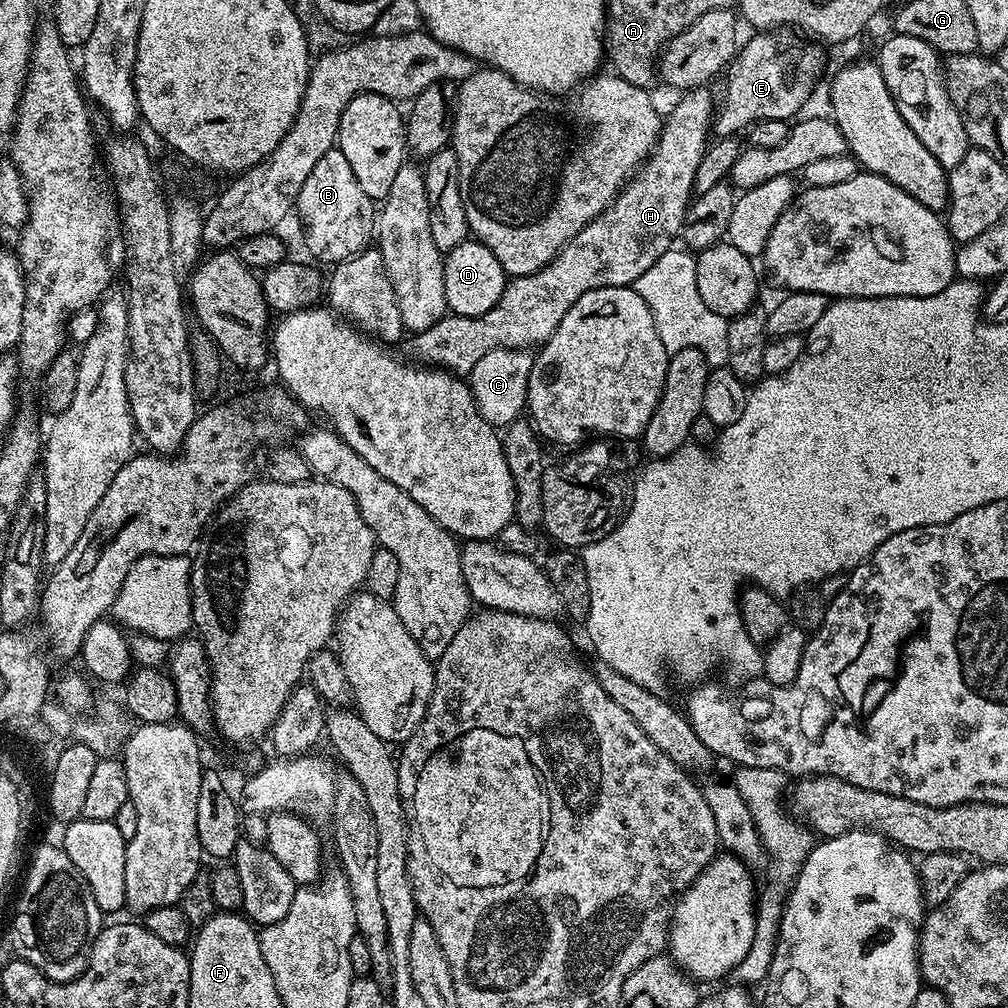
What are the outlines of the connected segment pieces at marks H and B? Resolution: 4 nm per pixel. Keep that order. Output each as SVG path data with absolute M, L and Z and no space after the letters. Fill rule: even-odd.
M707 87L685 91L684 96L672 108L672 113L663 121L660 136L652 147L647 160L638 171L625 183L620 193L606 211L598 214L554 257L542 270L534 274L511 277L502 290L502 298L494 302L486 314L477 316L457 316L445 314L434 326L415 333L408 344L407 355L428 366L443 368L461 378L478 366L481 358L486 358L490 350L499 348L535 349L542 346L554 334L558 322L566 318L566 310L590 290L599 288L627 288L650 266L661 258L662 254L673 247L684 227L684 215L694 196L694 178L698 174L698 162L702 162L704 152L710 143L710 129L714 124L714 100Z
M338 146L322 154L294 204L305 227L307 250L326 264L348 260L371 245L376 230L376 206L358 184L350 162Z

